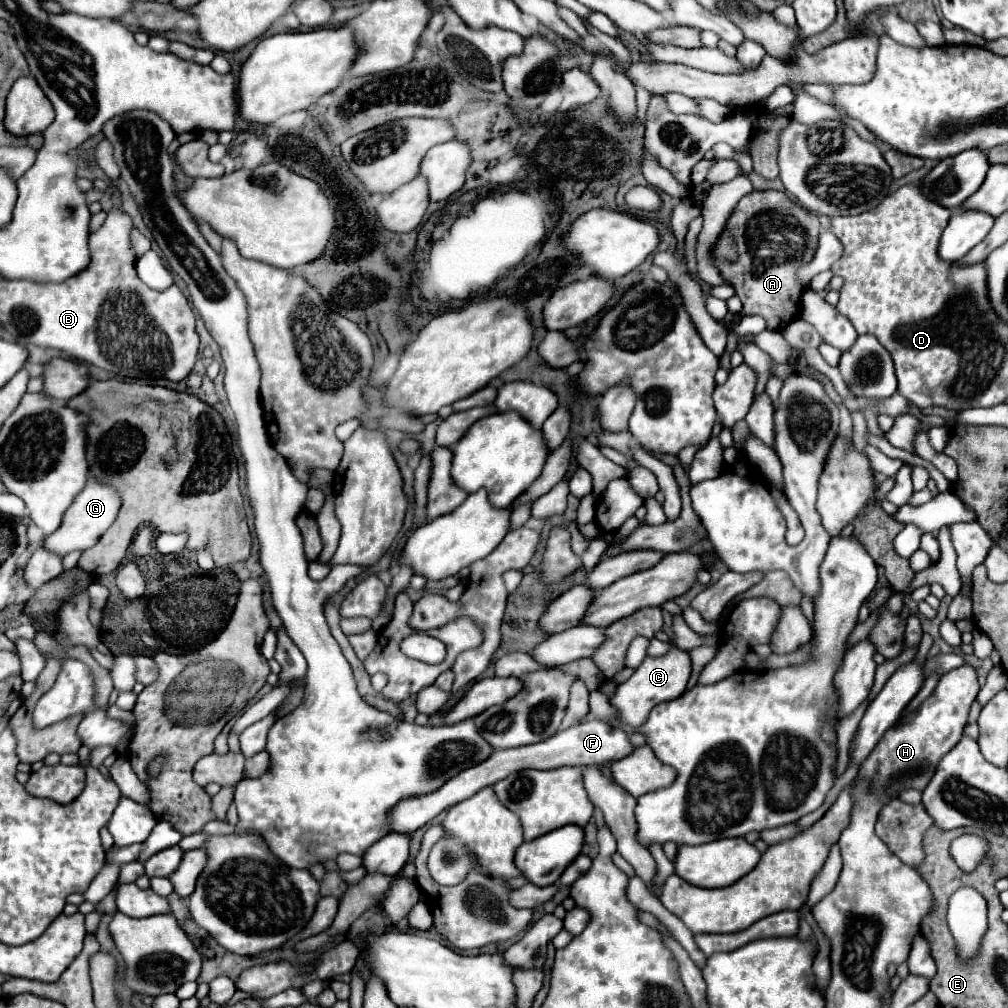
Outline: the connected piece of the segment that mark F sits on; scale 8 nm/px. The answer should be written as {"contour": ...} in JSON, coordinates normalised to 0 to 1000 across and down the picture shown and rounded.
{"contour":[[[582,713],[582,715],[578,715],[570,721],[555,725],[553,729],[545,731],[543,735],[537,735],[537,737],[531,737],[531,739],[525,739],[525,741],[489,745],[485,749],[485,753],[457,765],[457,769],[445,773],[436,785],[398,795],[386,807],[388,824],[410,826],[416,820],[424,818],[428,813],[432,813],[438,805],[453,799],[455,795],[465,793],[467,789],[471,789],[479,781],[485,781],[485,779],[501,773],[509,765],[517,765],[517,763],[553,763],[553,761],[559,761],[559,759],[598,759],[602,755],[614,755],[614,753],[626,749],[628,745],[630,745],[630,741],[626,739],[624,729],[618,723],[606,721],[606,719],[602,719],[598,715],[592,715],[592,713]]]}

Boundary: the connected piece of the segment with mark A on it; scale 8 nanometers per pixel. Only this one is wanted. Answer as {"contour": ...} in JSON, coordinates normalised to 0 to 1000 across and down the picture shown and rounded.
{"contour":[[[757,189],[753,193],[739,193],[727,211],[721,217],[721,225],[727,229],[731,237],[731,247],[733,247],[733,257],[731,261],[715,261],[709,259],[715,275],[729,285],[729,293],[735,297],[737,307],[735,314],[739,313],[755,313],[761,318],[763,328],[777,328],[793,309],[795,293],[797,293],[797,283],[791,277],[791,267],[799,261],[803,261],[809,253],[811,247],[811,237],[813,237],[813,215],[805,209],[799,209],[791,201],[787,201],[779,191],[775,189]]]}

